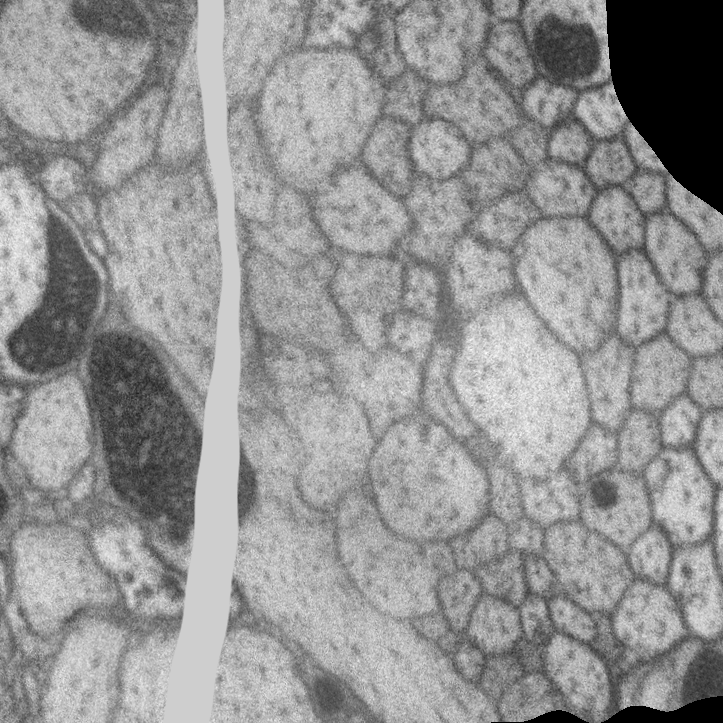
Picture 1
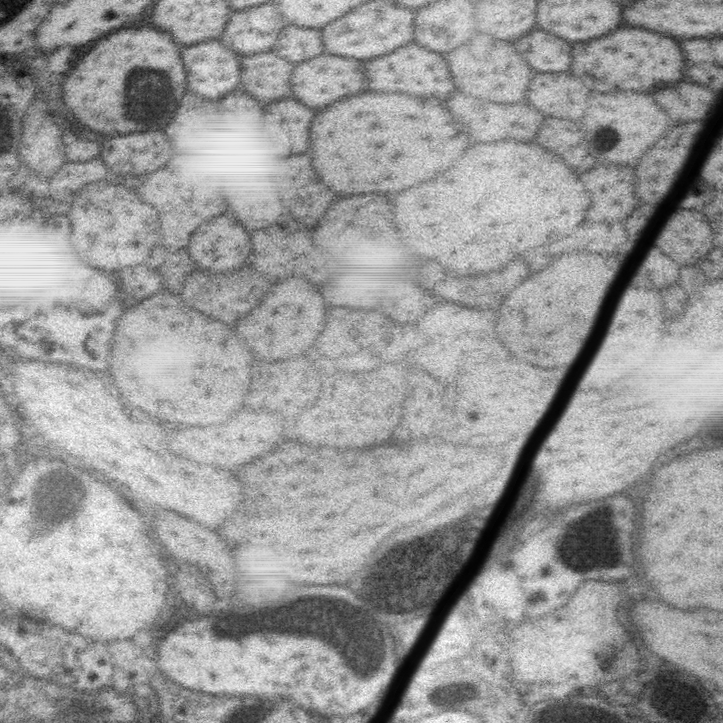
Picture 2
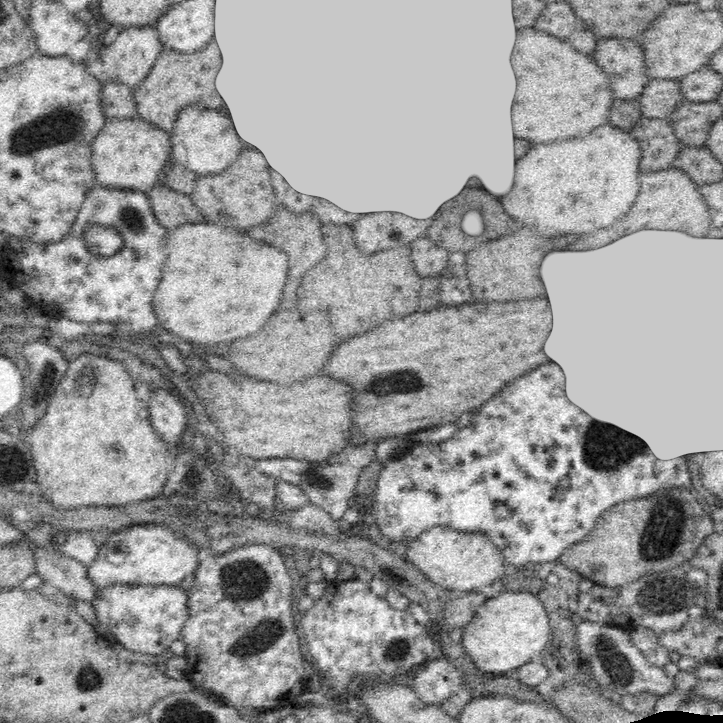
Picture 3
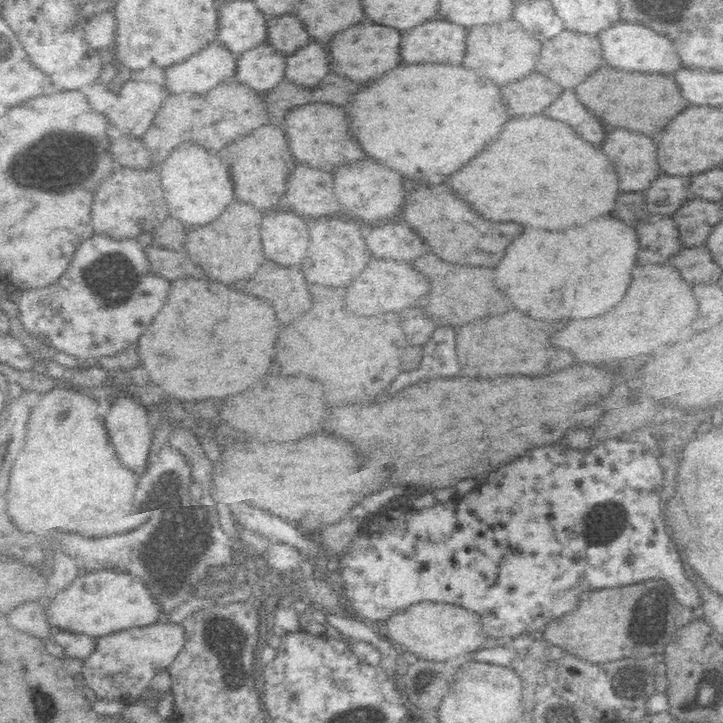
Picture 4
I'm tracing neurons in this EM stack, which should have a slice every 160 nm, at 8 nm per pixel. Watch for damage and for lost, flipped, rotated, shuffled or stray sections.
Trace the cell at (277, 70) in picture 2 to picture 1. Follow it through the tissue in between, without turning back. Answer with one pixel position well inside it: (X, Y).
(610, 163)

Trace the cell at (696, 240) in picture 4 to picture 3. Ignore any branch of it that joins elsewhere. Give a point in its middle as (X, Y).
(691, 121)

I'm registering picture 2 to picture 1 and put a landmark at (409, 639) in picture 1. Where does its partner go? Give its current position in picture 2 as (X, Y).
(675, 328)

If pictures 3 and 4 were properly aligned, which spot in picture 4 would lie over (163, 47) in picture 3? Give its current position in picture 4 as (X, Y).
(163, 97)

